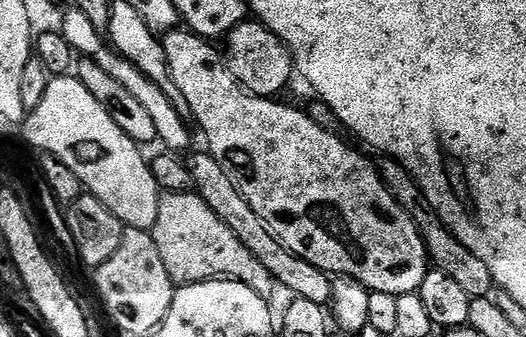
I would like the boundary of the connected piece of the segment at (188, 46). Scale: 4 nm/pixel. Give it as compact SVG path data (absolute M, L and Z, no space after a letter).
M175 30L165 35L162 43L170 66L170 78L174 82L174 86L178 86L180 100L183 103L188 103L189 109L187 108L187 111L189 113L192 111L196 115L196 120L200 123L205 138L208 139L207 151L222 166L222 169L226 170L226 174L230 176L234 186L241 192L242 198L249 203L251 210L258 214L258 218L266 224L281 243L288 247L298 258L305 259L311 266L318 266L318 270L327 272L333 277L349 276L358 281L369 292L381 292L394 297L410 294L411 292L419 293L422 282L430 270L428 248L424 245L424 239L420 236L418 226L410 218L410 214L406 209L396 201L394 194L388 189L384 179L380 177L380 172L371 159L368 161L358 149L351 148L344 140L339 140L334 134L335 131L323 128L314 122L307 111L299 112L298 109L291 108L288 104L279 104L281 101L276 98L253 96L234 78L234 74L229 70L227 59L222 55L221 49L219 52L216 49L217 45L205 40L203 36L198 36L191 30Z

